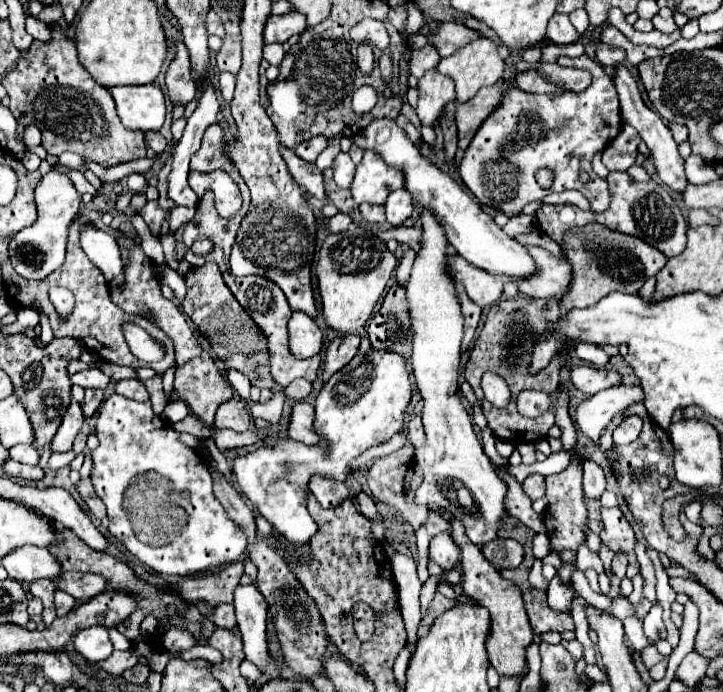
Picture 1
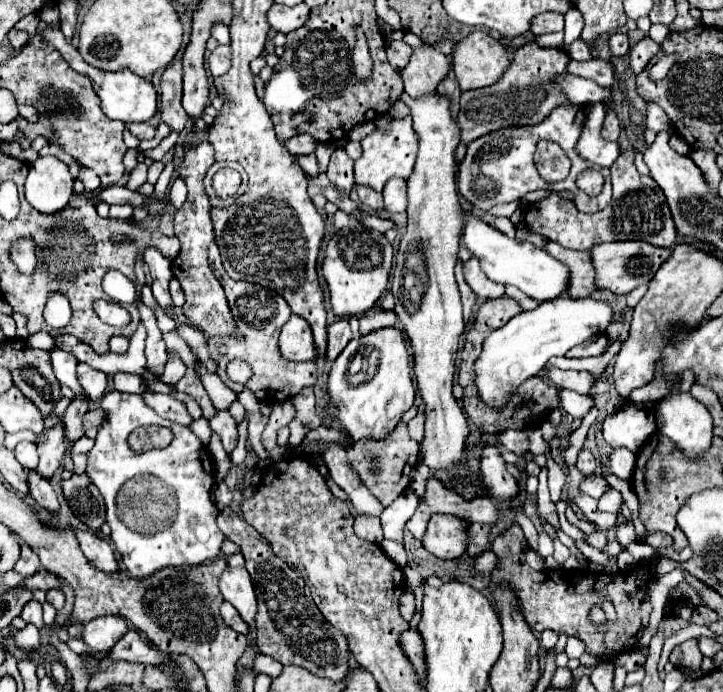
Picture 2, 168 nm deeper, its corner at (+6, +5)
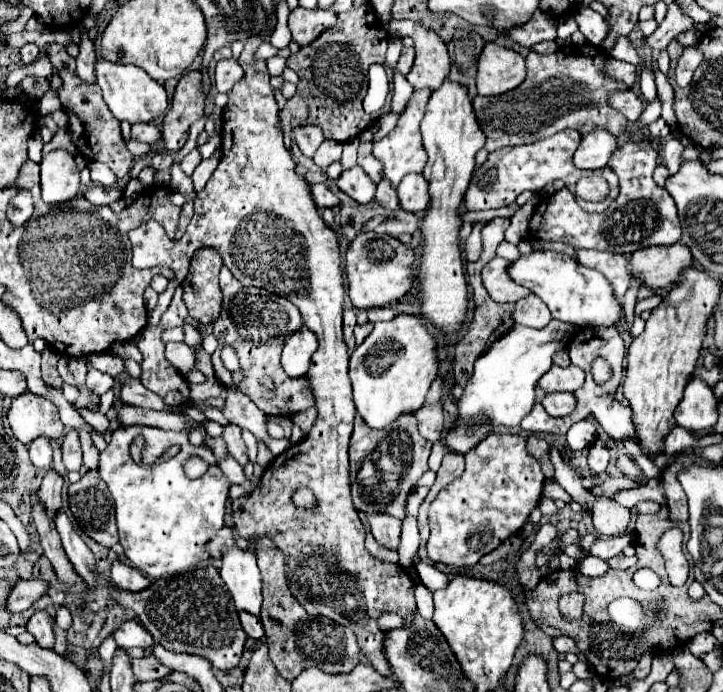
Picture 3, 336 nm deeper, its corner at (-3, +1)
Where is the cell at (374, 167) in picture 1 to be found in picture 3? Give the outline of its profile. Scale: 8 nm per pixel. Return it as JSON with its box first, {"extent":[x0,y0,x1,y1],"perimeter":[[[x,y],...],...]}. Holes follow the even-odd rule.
{"extent":[374,89,432,187],"perimeter":[[[414,89],[412,97],[406,103],[406,109],[400,113],[400,119],[396,127],[380,141],[374,143],[374,157],[384,163],[384,177],[390,179],[390,183],[396,187],[404,175],[408,173],[422,173],[426,165],[426,151],[422,149],[422,137],[420,137],[420,121],[426,111],[426,101],[430,99],[432,89]]]}

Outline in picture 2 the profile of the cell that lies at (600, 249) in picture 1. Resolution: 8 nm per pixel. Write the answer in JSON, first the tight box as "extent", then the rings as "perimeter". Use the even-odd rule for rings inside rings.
{"extent":[589,241,671,295],"perimeter":[[[613,241],[603,245],[593,245],[589,249],[595,265],[595,285],[597,289],[607,289],[613,295],[627,295],[631,289],[645,285],[657,273],[661,263],[671,255],[671,249],[655,247],[645,241]]]}

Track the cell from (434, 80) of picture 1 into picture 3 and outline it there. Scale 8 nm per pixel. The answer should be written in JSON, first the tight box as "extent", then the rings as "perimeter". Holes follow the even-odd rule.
{"extent":[392,21,450,89],"perimeter":[[[392,21],[392,29],[414,39],[416,59],[412,71],[406,75],[414,89],[430,87],[438,89],[450,71],[450,57],[446,53],[446,43],[430,29],[416,25],[412,21]]]}

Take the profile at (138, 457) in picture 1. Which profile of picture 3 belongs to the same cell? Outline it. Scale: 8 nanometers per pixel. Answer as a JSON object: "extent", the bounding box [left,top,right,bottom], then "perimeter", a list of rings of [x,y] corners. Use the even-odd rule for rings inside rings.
{"extent":[98,427,230,579],"perimeter":[[[116,427],[112,441],[100,453],[98,471],[114,497],[116,523],[120,533],[120,545],[128,561],[140,569],[146,577],[160,579],[164,575],[178,575],[184,569],[208,559],[206,543],[224,527],[224,507],[228,499],[230,483],[218,469],[214,453],[208,447],[192,447],[188,437],[182,441],[182,449],[170,461],[140,467],[130,457],[130,443],[140,435],[144,427]],[[190,457],[200,457],[208,463],[208,473],[198,479],[184,475],[184,463]]]}

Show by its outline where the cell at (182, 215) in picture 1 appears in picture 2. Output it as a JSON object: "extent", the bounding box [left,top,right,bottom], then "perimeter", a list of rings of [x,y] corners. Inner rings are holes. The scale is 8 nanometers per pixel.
{"extent":[169,177,187,209],"perimeter":[[[175,177],[173,179],[171,189],[169,189],[169,195],[171,195],[169,201],[171,201],[171,205],[175,209],[179,209],[185,203],[185,199],[187,199],[187,187],[185,187],[185,181],[181,177]]]}

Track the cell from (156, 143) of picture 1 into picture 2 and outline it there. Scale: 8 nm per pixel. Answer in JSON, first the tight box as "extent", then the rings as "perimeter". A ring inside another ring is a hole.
{"extent":[129,123,155,139],"perimeter":[[[129,123],[129,131],[137,139],[153,139],[155,137],[155,127],[151,127],[149,123]]]}

